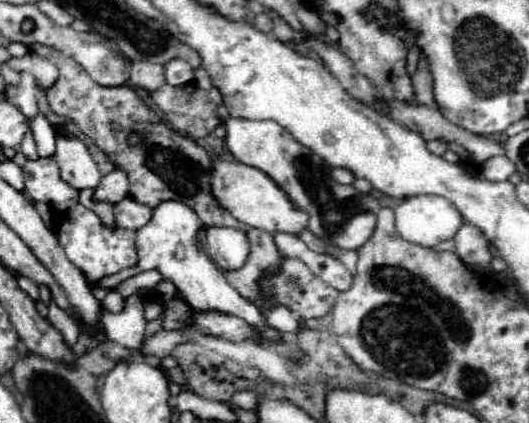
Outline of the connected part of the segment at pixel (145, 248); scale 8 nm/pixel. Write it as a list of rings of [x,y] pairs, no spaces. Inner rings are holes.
[[[179,200],[161,202],[153,210],[151,220],[135,232],[135,248],[139,250],[139,258],[141,258],[141,264],[137,264],[137,268],[141,272],[159,270],[165,280],[169,280],[177,286],[177,290],[183,294],[183,298],[187,300],[187,304],[193,310],[197,310],[197,312],[217,310],[217,312],[239,316],[245,322],[249,322],[251,326],[261,328],[265,338],[279,340],[281,334],[265,322],[263,314],[225,280],[225,276],[219,272],[219,268],[201,250],[199,240],[197,240],[197,232],[201,230],[201,226],[203,224],[199,222],[199,216],[187,204],[183,204]]]

